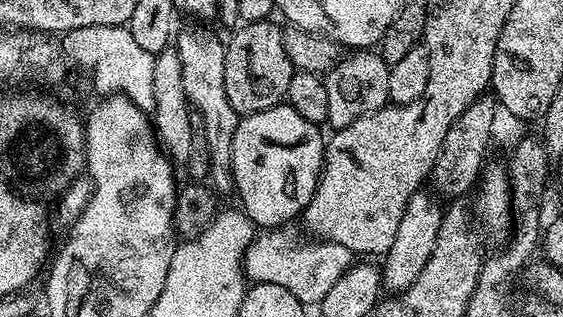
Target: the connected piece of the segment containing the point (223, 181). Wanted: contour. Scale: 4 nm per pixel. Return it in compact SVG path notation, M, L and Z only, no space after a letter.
M192 24L189 30L181 29L174 39L178 60L182 60L182 82L188 94L191 107L202 116L206 128L207 143L210 150L210 182L217 191L231 191L232 153L234 152L234 132L238 128L241 115L237 114L234 104L226 96L226 64L224 63L225 43L203 30L203 25Z

